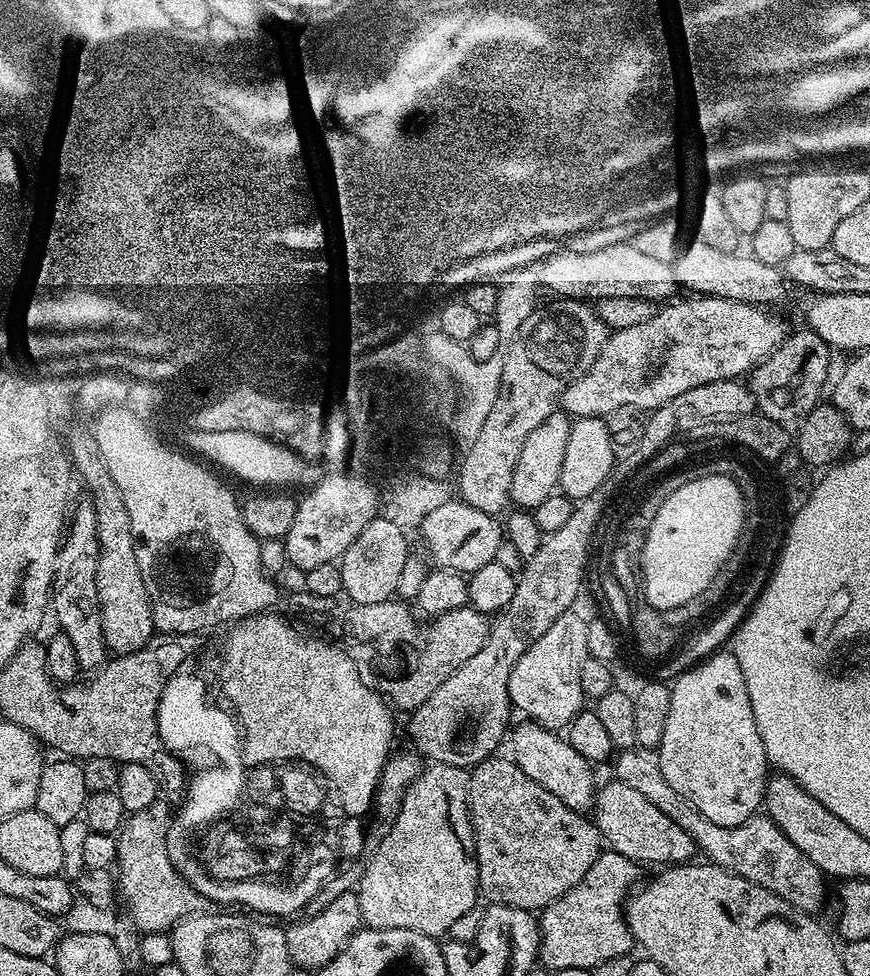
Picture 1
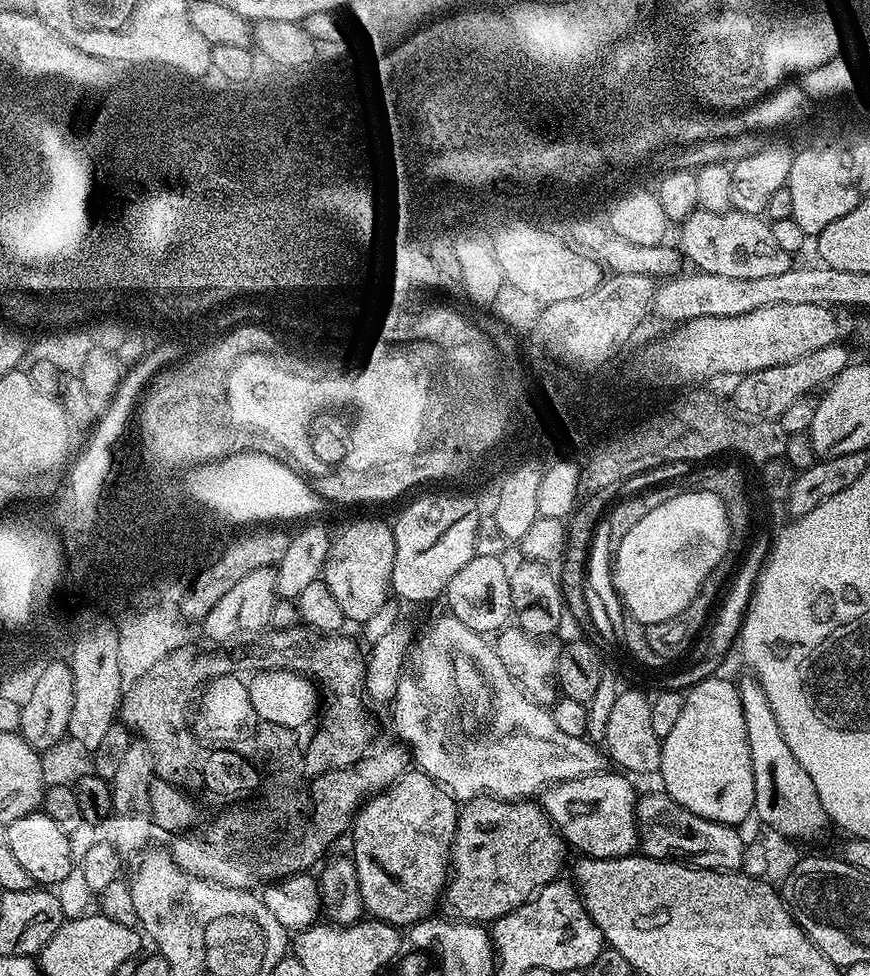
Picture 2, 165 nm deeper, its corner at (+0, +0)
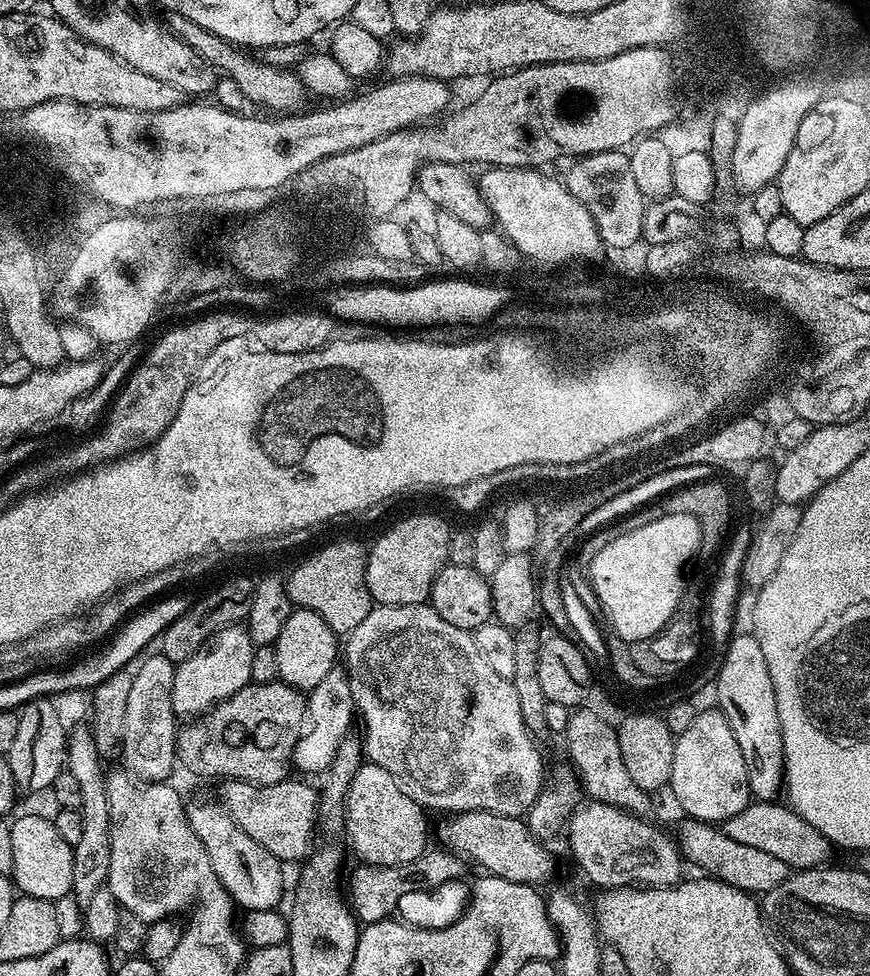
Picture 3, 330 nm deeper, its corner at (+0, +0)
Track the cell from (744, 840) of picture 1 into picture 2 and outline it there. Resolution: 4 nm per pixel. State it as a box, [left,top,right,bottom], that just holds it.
[390,614,605,802]

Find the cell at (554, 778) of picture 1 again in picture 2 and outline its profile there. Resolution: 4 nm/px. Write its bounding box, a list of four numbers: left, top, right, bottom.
[540,770,640,860]

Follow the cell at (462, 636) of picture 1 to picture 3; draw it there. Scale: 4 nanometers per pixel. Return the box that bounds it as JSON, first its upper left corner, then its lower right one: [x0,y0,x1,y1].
[176,682,306,784]

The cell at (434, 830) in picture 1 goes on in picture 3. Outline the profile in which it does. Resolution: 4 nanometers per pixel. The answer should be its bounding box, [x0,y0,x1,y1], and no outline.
[344,763,429,866]

